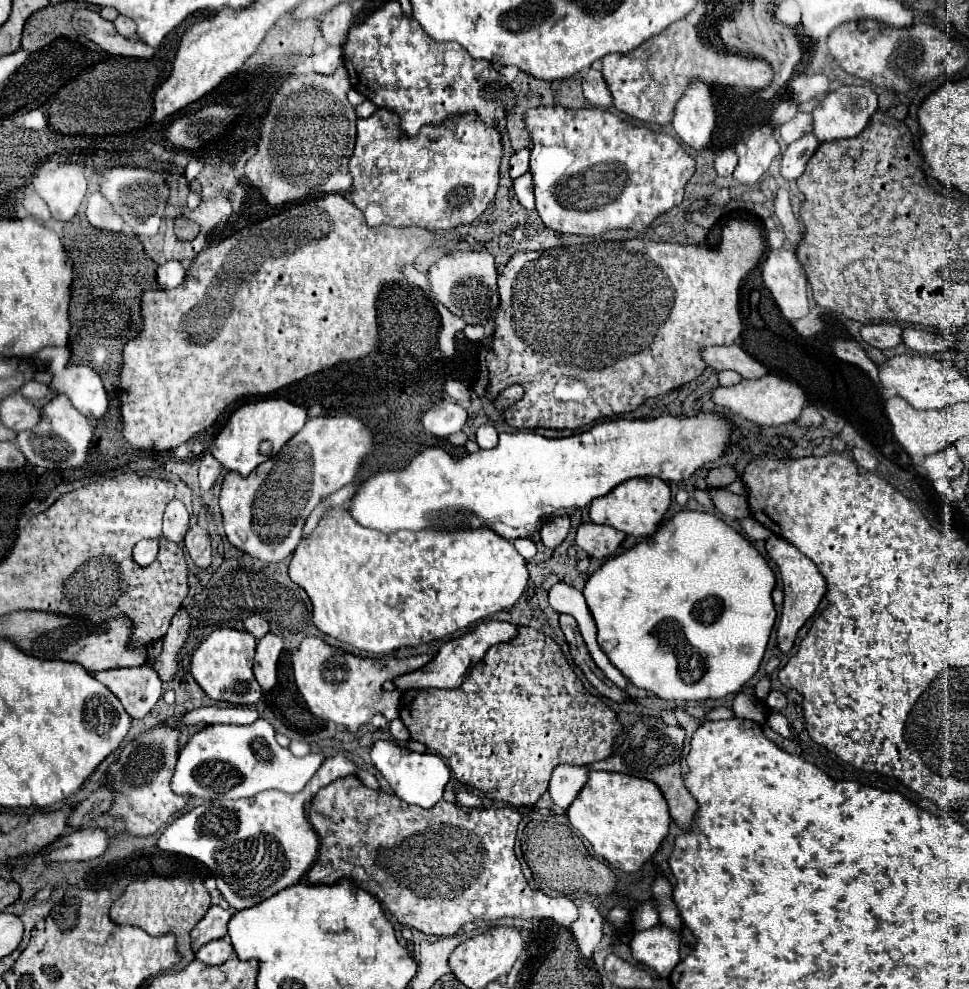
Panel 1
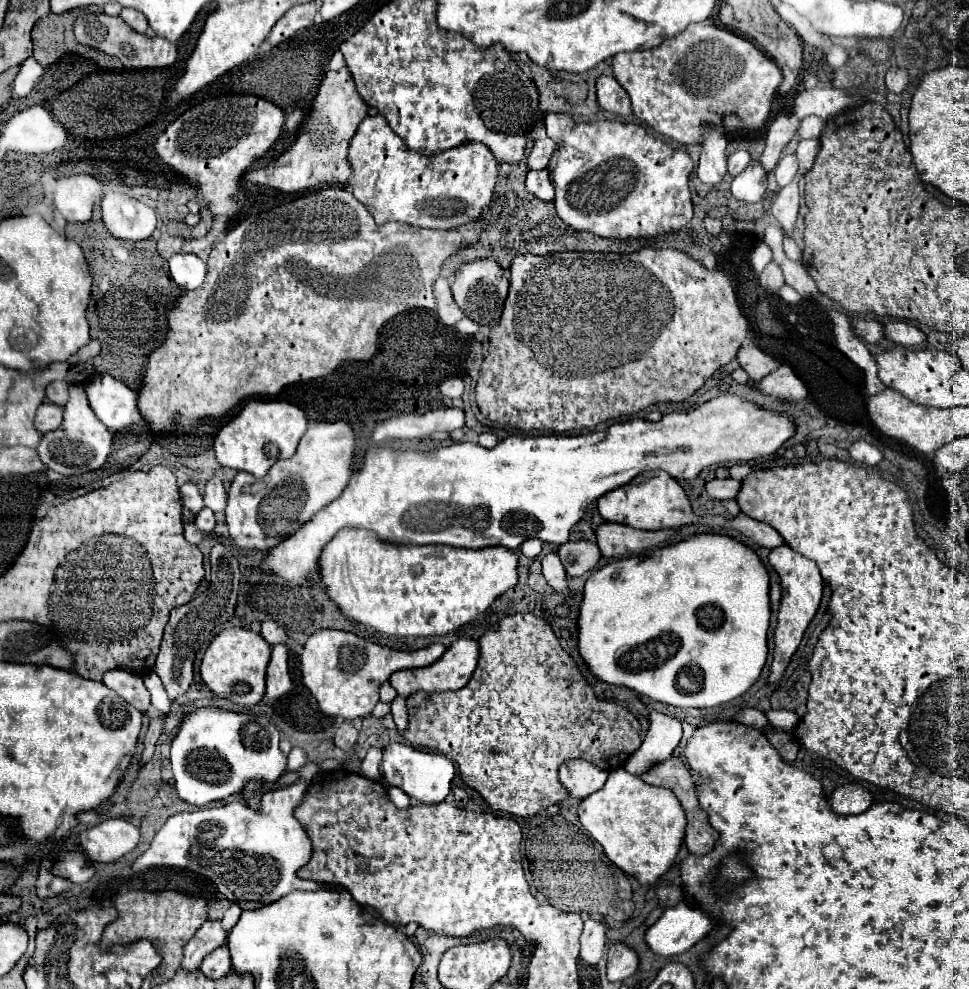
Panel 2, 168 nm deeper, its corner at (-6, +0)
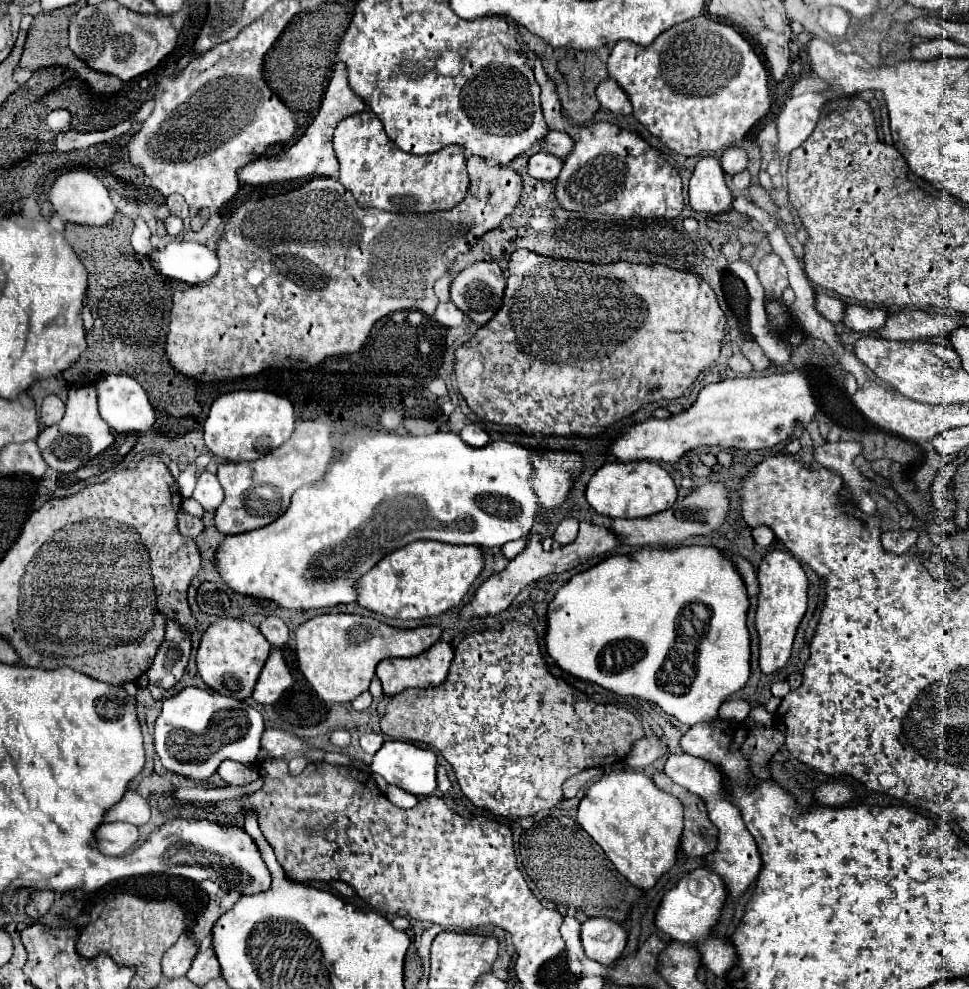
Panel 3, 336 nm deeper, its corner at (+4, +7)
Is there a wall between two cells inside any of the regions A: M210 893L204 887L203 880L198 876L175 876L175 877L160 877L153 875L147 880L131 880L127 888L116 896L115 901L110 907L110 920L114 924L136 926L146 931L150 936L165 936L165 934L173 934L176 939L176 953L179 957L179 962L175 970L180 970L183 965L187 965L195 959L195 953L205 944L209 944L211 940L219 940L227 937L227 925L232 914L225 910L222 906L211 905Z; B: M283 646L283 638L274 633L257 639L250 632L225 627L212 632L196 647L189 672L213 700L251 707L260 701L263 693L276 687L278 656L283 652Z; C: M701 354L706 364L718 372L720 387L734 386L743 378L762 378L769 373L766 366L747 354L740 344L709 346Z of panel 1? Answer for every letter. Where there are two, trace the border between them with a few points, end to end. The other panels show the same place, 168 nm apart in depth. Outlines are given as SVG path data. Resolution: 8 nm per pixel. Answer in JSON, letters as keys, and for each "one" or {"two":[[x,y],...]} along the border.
{"A":{"two":[[211,905],[189,931],[189,945],[194,953]]},"B":{"two":[[257,639],[252,671],[263,692]]},"C":{"two":[[718,372],[723,369],[731,369],[742,378]]}}

